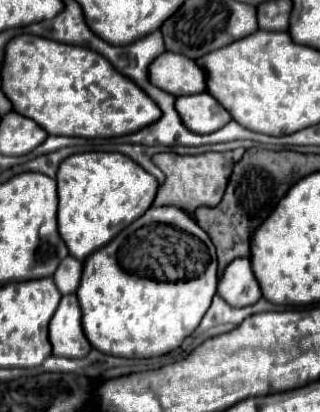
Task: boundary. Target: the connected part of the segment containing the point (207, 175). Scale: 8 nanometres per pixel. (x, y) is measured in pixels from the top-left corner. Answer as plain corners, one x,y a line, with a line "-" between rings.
244,148
232,152
206,152
198,156
180,156
174,152
154,154
152,162
166,174
166,180
156,194
154,206
178,206
188,212
194,212
198,206
208,206
208,208
218,206
218,202
224,196
232,168
242,158
242,154

